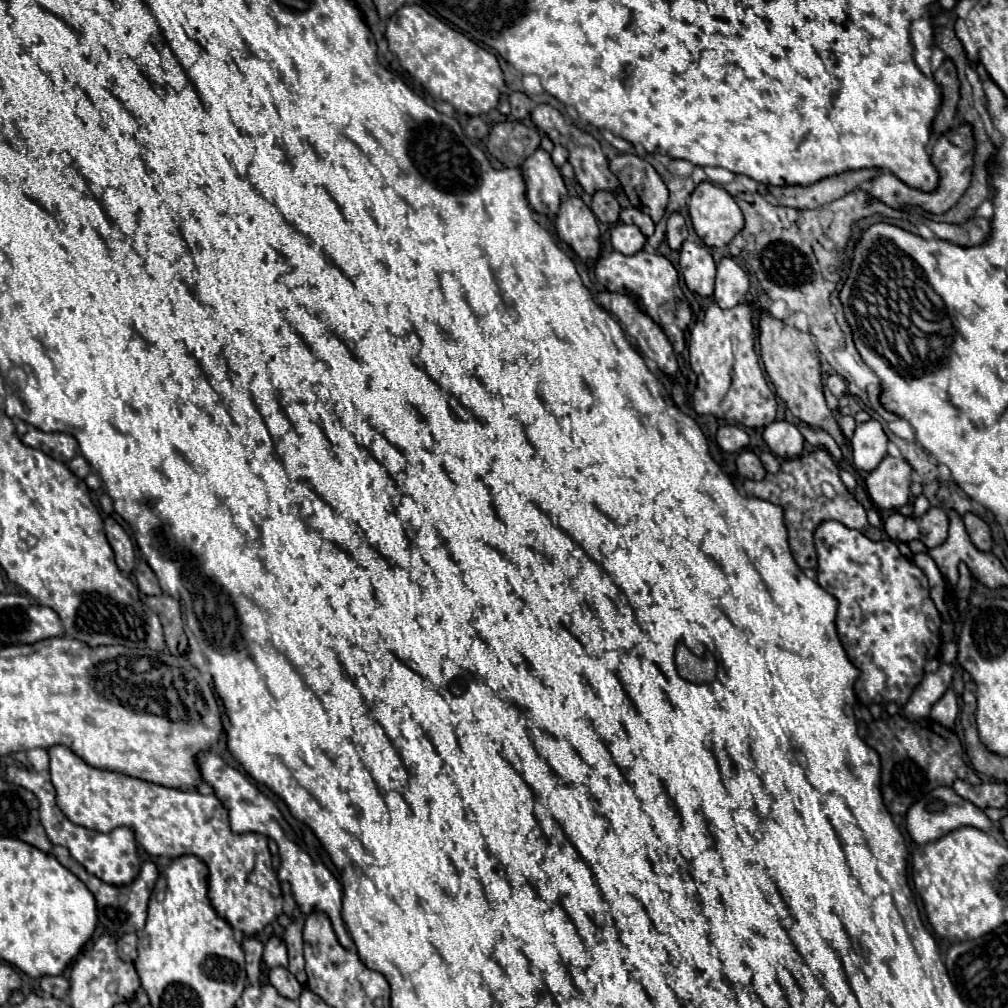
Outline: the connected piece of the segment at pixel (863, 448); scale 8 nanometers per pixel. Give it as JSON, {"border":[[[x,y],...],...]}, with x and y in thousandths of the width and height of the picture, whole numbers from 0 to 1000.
{"border":[[[863,416],[849,424],[843,439],[845,439],[849,465],[865,467],[873,459],[873,455],[879,451],[881,434],[875,422],[869,416]]]}

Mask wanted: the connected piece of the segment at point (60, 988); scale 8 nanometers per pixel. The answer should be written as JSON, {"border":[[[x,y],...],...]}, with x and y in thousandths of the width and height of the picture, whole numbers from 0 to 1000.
{"border":[[[56,967],[56,969],[42,969],[40,971],[40,979],[46,983],[46,985],[50,985],[50,987],[54,987],[54,989],[58,989],[58,991],[63,991],[65,989],[65,985],[67,985],[67,971],[63,971],[62,967]]]}

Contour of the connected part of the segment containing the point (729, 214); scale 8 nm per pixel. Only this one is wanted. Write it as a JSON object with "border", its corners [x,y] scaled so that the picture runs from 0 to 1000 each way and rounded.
{"border":[[[694,182],[683,205],[687,225],[702,245],[720,245],[738,225],[736,209],[726,193],[708,182]]]}

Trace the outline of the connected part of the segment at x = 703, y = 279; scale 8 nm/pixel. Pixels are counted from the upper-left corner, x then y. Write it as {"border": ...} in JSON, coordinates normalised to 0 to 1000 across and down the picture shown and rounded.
{"border":[[[681,237],[675,247],[675,267],[685,289],[696,295],[706,293],[710,263],[698,243]]]}

